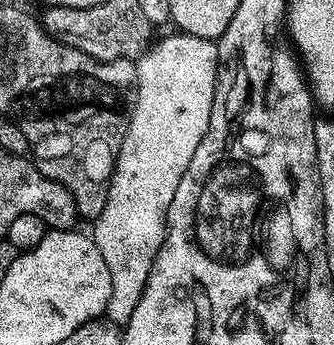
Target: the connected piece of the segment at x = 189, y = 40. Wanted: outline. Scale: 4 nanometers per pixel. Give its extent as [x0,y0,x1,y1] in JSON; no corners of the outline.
[92,33,218,325]

